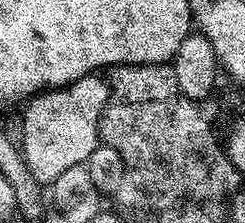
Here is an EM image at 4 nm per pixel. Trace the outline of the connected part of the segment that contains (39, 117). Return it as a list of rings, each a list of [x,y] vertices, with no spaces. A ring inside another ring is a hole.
[[[99,74],[82,76],[77,82],[66,84],[63,88],[51,88],[47,92],[40,92],[38,96],[31,97],[22,105],[23,121],[19,124],[17,143],[25,158],[25,166],[29,166],[29,174],[37,178],[37,182],[44,186],[51,183],[65,170],[78,164],[87,164],[90,156],[94,154],[95,147],[100,147],[99,114],[107,101],[108,83]]]

